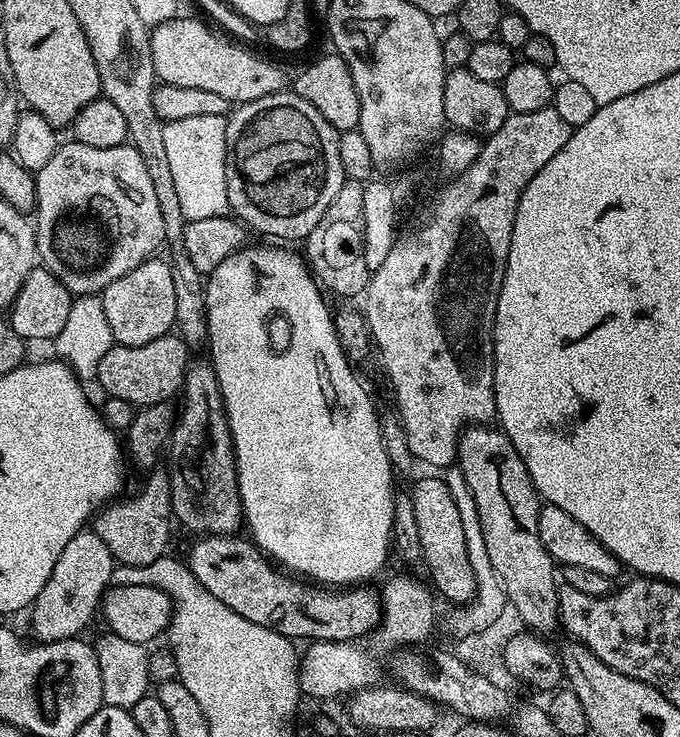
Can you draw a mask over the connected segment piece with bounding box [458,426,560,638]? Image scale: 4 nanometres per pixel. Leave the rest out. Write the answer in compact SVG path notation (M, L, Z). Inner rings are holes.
M469 426L460 436L458 467L466 478L466 486L470 486L470 494L474 494L474 506L478 506L478 522L482 526L486 551L490 554L490 566L494 566L494 574L498 574L502 582L507 603L517 608L525 629L544 638L550 637L552 624L554 628L558 616L558 568L546 546L542 546L542 538L538 534L542 497L532 485L514 442L510 442L508 435L499 427Z

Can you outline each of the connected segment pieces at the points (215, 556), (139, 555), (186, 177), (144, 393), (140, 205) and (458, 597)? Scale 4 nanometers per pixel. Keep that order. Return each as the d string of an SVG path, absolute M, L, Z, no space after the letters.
M240 534L193 540L186 563L194 577L230 610L258 626L272 628L296 642L355 641L367 632L375 633L382 623L382 596L372 586L313 586L301 582L273 567L260 549Z
M154 466L146 486L130 498L118 498L99 509L92 520L92 530L106 543L112 559L119 565L146 566L167 555L174 529L172 487L167 467Z
M178 118L165 123L162 139L166 145L166 158L174 177L178 202L182 206L185 221L198 218L214 218L229 211L226 194L226 130L227 119Z
M169 334L146 342L146 346L126 346L116 344L102 358L96 371L96 380L105 388L107 395L114 399L125 399L135 406L147 406L168 402L172 395L179 393L184 386L184 373L190 363L190 349L178 334Z
M75 142L61 143L60 147L56 149L54 158L50 158L50 162L46 162L46 166L42 166L42 170L35 173L35 178L36 254L43 268L50 270L50 274L54 274L54 278L58 278L58 282L62 282L62 286L66 286L66 290L70 290L73 297L94 296L103 293L104 288L110 286L110 282L114 282L116 278L122 278L122 274L130 274L130 270L134 270L136 266L155 253L152 251L159 244L161 247L165 243L162 210L158 210L158 194L154 194L154 182L150 182L150 173L146 171L146 162L142 162L142 154L138 154L138 150L132 147L131 143L125 142L118 146L106 146L105 148L102 146L86 146Z
M428 475L432 476L422 477L410 488L414 519L422 541L423 563L428 564L429 568L427 579L441 597L444 595L455 606L467 606L476 596L476 579L466 550L466 530L462 526L462 514L458 514L458 502L454 494L450 494L447 482L439 475Z

